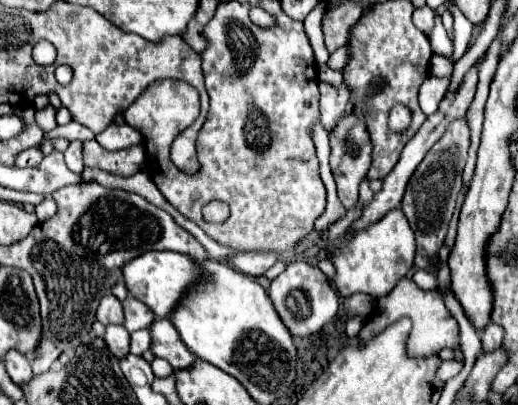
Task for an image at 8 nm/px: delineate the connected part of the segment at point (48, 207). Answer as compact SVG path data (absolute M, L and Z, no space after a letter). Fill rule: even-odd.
M49 196L49 198L45 198L41 204L37 204L35 206L35 214L37 214L37 220L39 222L43 222L43 220L49 220L53 214L55 214L55 210L57 210L57 206L55 206L55 200Z

